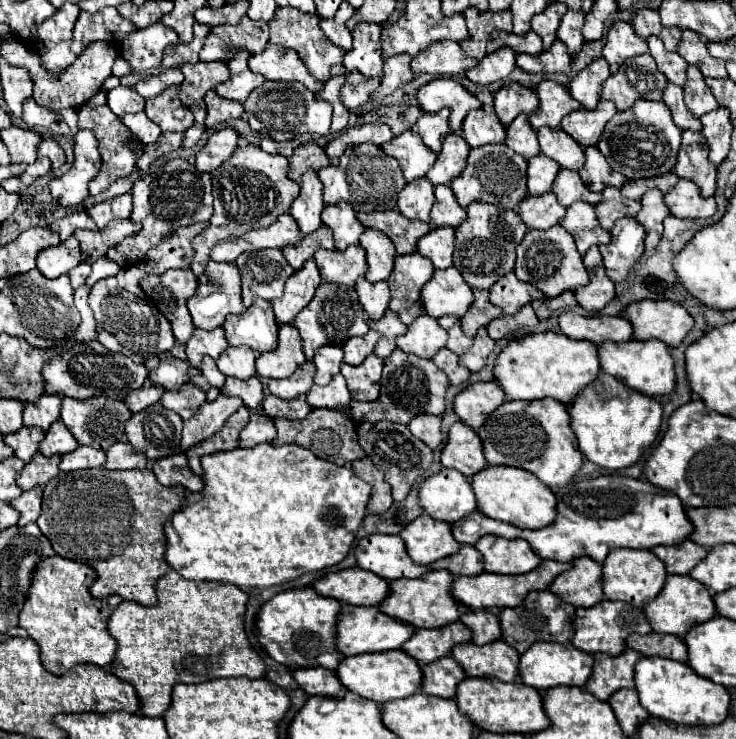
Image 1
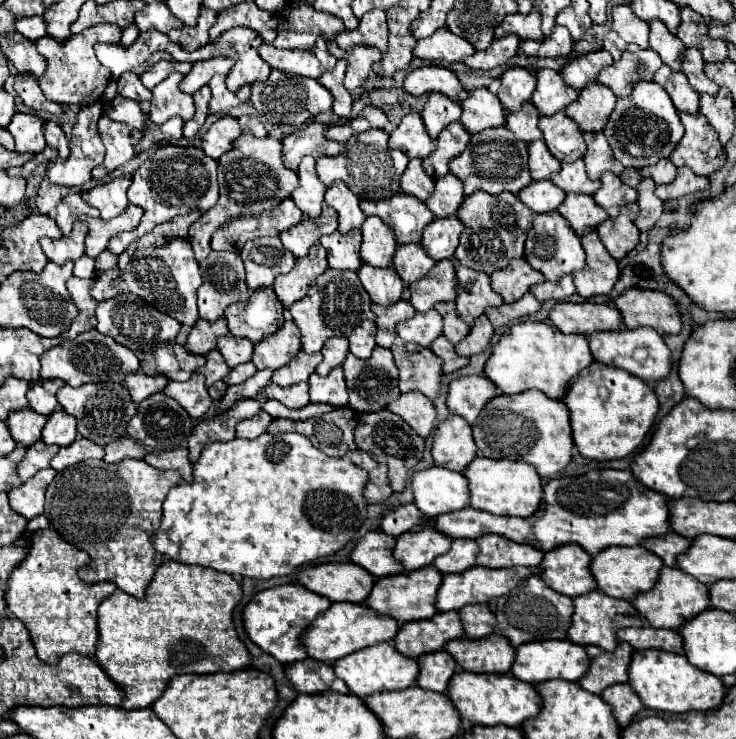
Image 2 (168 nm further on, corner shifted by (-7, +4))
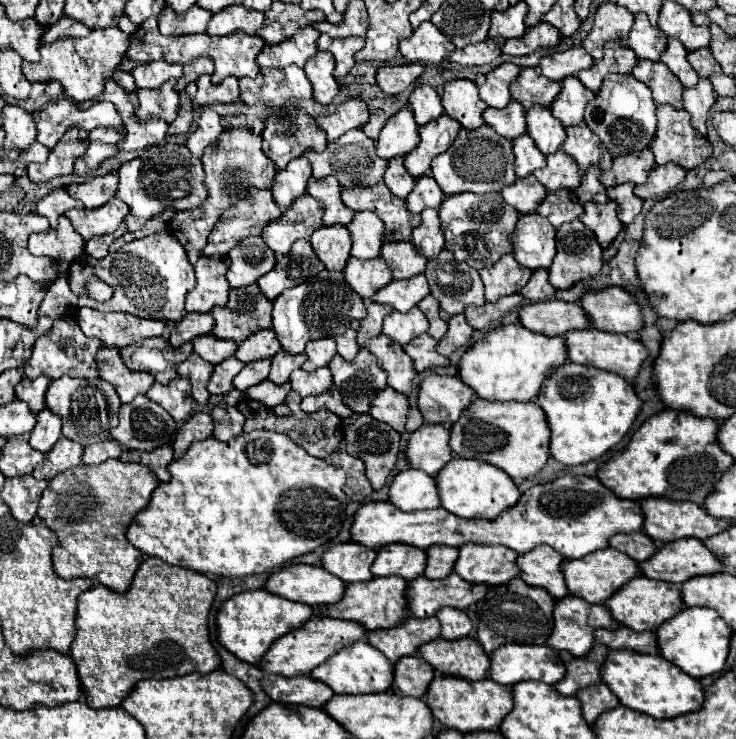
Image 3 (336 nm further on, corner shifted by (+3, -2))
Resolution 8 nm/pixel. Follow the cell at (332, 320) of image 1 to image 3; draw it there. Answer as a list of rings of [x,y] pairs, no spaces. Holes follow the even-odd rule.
[[[324,269],[316,277],[292,289],[286,289],[280,297],[274,299],[272,329],[276,331],[282,349],[296,355],[304,353],[308,341],[322,337],[340,337],[340,333],[344,333],[344,329],[348,329],[348,325],[354,319],[364,319],[364,317],[366,317],[364,303],[344,281],[344,273]]]

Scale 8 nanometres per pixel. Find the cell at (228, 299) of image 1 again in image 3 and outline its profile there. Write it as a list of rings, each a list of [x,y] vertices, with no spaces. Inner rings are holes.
[[[202,255],[196,263],[196,287],[186,297],[188,313],[212,313],[214,307],[228,303],[230,285],[226,281],[226,271],[230,261],[226,255]]]

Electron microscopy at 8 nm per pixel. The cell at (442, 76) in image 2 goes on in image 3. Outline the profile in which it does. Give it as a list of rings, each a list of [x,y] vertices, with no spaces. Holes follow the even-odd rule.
[[[408,63],[408,65],[392,65],[378,71],[376,81],[378,87],[388,95],[398,95],[412,87],[420,75],[424,73],[424,67],[420,63]]]

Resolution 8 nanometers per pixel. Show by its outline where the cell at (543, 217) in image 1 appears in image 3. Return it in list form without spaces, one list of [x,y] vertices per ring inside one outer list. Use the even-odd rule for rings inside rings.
[[[534,175],[524,177],[524,179],[518,179],[512,187],[506,187],[502,191],[504,201],[508,205],[512,205],[522,215],[534,213],[538,209],[540,201],[544,201],[546,195],[548,193],[546,193],[544,185],[540,185],[540,181],[536,181]]]

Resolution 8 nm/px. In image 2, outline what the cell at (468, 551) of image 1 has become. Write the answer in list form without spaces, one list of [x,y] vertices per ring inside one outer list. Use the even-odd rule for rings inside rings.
[[[452,539],[452,547],[446,555],[440,555],[434,559],[434,567],[438,567],[440,573],[462,573],[476,565],[478,557],[478,545],[470,539]]]

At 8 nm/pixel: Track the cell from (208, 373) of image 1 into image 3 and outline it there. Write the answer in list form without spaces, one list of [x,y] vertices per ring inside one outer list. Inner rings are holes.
[[[192,353],[184,363],[178,365],[178,375],[180,377],[188,377],[192,381],[192,397],[196,399],[196,403],[206,405],[208,403],[208,381],[212,377],[212,365],[208,361],[204,361],[200,355]]]

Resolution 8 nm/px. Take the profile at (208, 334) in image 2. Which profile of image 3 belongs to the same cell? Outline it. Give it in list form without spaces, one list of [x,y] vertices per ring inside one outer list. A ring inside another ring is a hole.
[[[188,313],[180,323],[176,323],[172,335],[170,335],[170,345],[180,347],[184,343],[194,341],[200,335],[210,335],[212,333],[212,315],[210,313]]]

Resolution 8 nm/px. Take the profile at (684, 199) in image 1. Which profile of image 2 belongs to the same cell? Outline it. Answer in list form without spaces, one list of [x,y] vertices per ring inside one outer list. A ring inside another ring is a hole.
[[[678,167],[676,169],[676,179],[668,185],[658,185],[654,193],[662,201],[668,201],[668,199],[678,199],[682,195],[704,191],[704,189],[708,189],[708,179],[704,179],[700,175],[694,175],[688,167]]]

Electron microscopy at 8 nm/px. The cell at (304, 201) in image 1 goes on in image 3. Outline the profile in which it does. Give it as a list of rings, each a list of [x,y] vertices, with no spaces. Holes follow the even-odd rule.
[[[296,157],[284,171],[278,171],[272,193],[274,201],[280,205],[282,211],[288,211],[288,205],[292,205],[296,197],[306,195],[306,183],[310,177],[312,171],[306,157]]]

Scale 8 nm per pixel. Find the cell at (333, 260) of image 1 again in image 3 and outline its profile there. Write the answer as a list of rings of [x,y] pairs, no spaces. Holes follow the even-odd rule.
[[[322,227],[310,237],[310,243],[328,271],[344,271],[350,257],[350,233],[346,227]]]

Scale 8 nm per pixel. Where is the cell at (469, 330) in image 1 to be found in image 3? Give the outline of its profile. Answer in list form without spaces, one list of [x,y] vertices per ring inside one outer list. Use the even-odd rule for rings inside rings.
[[[442,253],[428,261],[426,279],[432,295],[440,303],[440,317],[446,321],[456,313],[464,313],[468,305],[484,305],[484,287],[476,269],[458,263],[452,253]]]

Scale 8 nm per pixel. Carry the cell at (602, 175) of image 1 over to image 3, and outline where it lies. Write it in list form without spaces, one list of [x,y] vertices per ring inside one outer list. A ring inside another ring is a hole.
[[[580,123],[580,125],[568,127],[566,133],[568,133],[568,139],[560,149],[576,161],[576,165],[580,167],[580,173],[586,173],[586,169],[592,165],[600,167],[602,171],[608,171],[612,167],[610,153],[604,149],[604,145],[600,145],[600,139],[596,137],[596,133],[588,129],[588,125]]]

